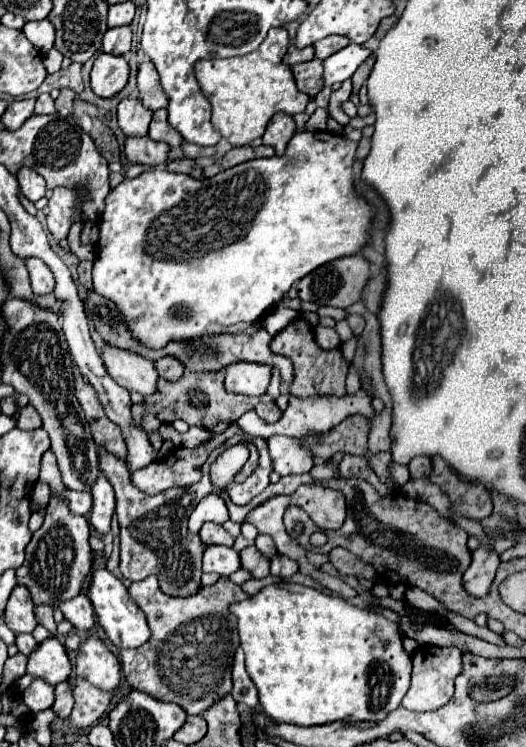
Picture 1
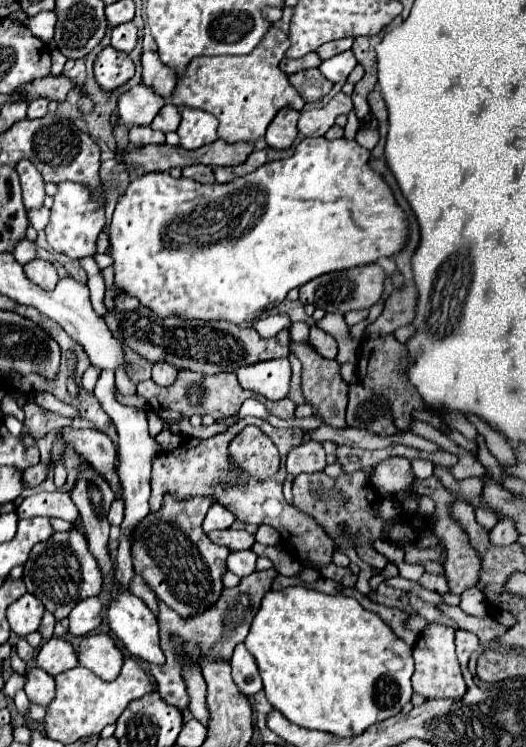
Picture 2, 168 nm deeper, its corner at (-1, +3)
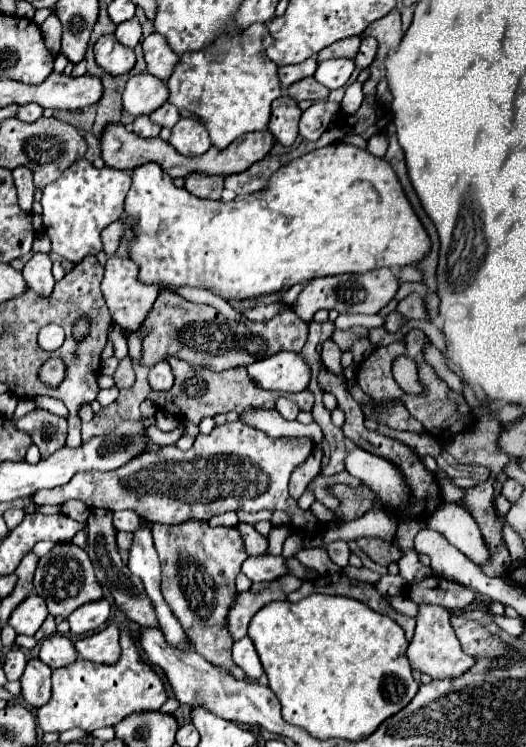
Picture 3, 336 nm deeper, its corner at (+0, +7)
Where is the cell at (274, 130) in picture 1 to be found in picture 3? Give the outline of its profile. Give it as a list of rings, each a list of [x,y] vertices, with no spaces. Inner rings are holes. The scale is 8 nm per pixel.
[[[282,95],[272,103],[272,117],[268,129],[278,143],[290,147],[298,137],[300,117],[302,117],[302,109],[298,107],[298,103],[292,97]]]

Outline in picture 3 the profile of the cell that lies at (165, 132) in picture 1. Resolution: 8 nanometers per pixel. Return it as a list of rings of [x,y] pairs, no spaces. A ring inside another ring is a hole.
[[[164,103],[162,107],[158,107],[154,113],[150,113],[150,119],[154,121],[154,123],[158,123],[160,127],[174,127],[176,123],[178,123],[178,119],[180,119],[180,115],[178,115],[178,109],[172,105],[172,103]]]

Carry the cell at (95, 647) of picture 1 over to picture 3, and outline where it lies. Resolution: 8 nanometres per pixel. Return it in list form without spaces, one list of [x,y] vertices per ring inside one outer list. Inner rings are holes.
[[[108,625],[106,629],[98,631],[90,637],[78,639],[74,645],[76,645],[76,651],[82,659],[112,665],[120,657],[118,639],[120,639],[120,629],[116,625]]]

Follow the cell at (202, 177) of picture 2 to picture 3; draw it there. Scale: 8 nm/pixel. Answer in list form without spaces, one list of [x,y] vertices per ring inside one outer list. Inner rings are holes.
[[[192,173],[186,179],[186,189],[204,199],[220,199],[224,189],[224,177],[220,175],[204,175],[204,173]]]

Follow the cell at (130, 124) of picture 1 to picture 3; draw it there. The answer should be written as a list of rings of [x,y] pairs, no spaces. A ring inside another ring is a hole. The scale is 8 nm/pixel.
[[[140,73],[140,75],[132,75],[126,83],[122,101],[124,101],[124,109],[138,117],[138,115],[150,115],[152,111],[156,111],[160,105],[166,103],[168,99],[168,87],[164,81],[156,79],[150,73]]]

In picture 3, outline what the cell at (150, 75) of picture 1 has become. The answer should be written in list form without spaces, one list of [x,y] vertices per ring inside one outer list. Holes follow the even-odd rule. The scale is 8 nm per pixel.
[[[160,33],[148,35],[142,47],[144,47],[144,59],[148,65],[148,73],[166,81],[172,75],[174,65],[178,63],[178,55],[172,51],[168,41]]]

